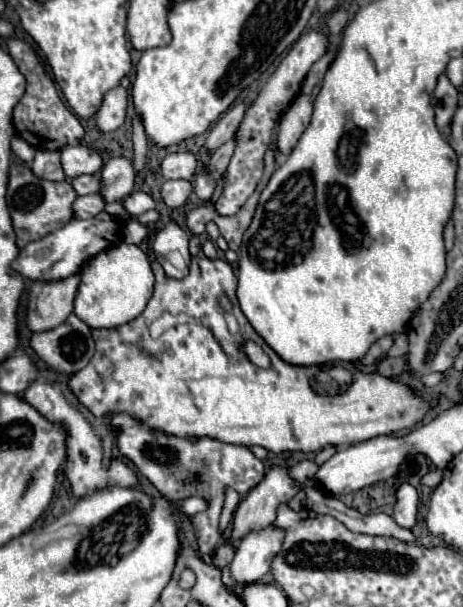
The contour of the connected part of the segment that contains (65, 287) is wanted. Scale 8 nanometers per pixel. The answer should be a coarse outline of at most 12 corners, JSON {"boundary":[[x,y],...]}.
{"boundary":[[78,276],[34,282],[26,326],[46,332],[74,310]]}

